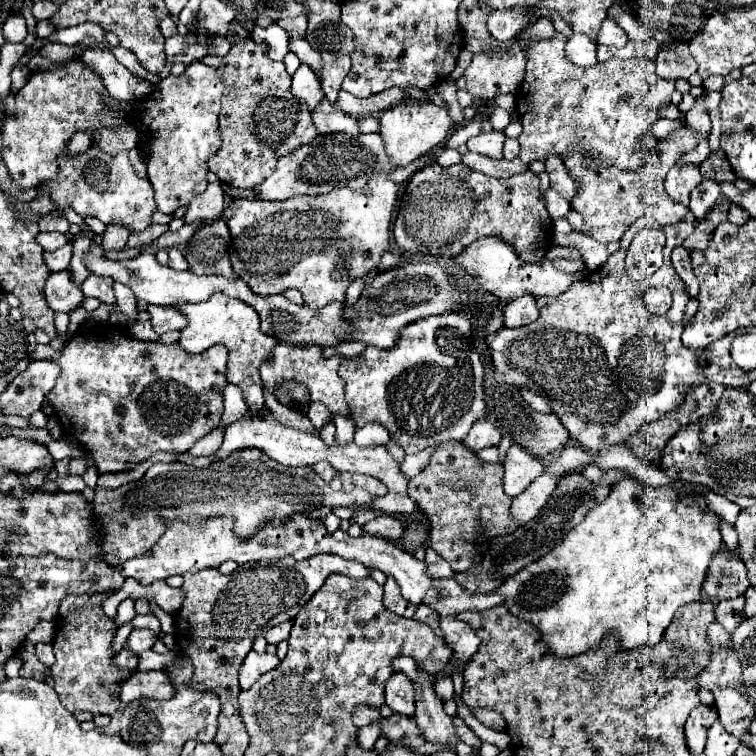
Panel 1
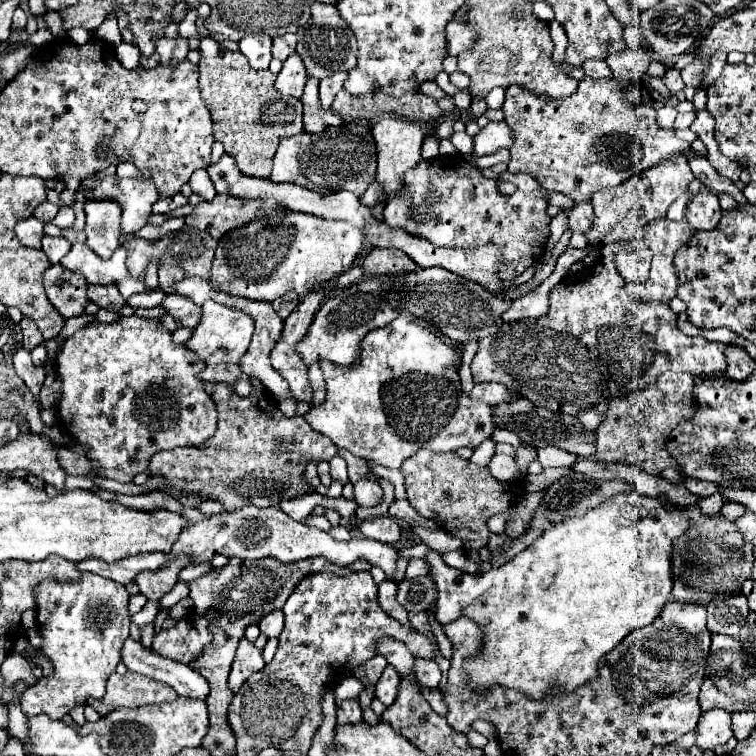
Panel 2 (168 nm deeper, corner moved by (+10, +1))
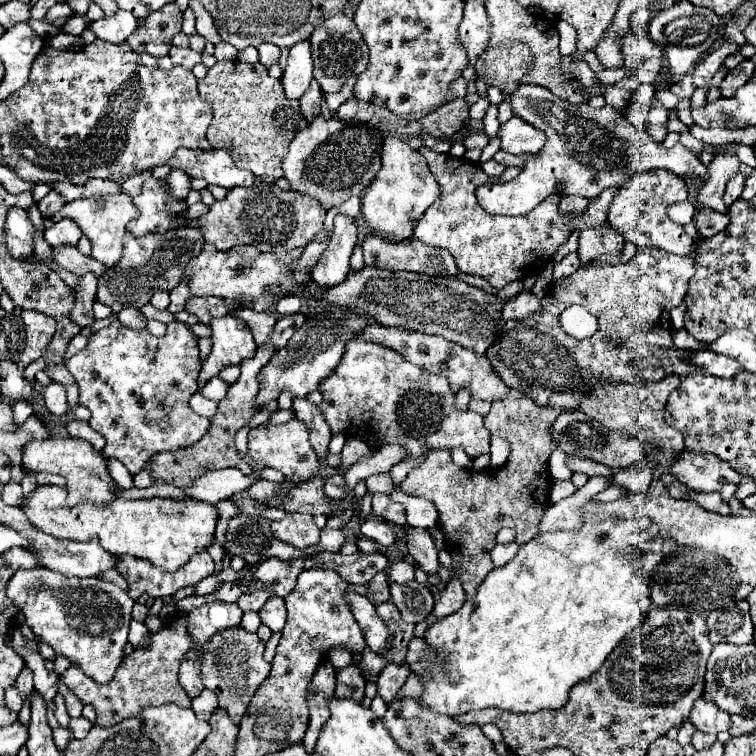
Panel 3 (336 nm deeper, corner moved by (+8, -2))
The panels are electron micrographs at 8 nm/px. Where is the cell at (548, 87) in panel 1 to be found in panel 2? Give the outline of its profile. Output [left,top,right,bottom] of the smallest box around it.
[504,77,746,205]

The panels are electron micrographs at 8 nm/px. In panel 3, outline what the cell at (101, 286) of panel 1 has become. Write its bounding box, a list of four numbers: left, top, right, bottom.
[96,228,200,314]

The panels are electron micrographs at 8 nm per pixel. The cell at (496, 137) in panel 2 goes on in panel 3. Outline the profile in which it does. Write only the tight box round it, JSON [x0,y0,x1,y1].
[498,116,546,154]

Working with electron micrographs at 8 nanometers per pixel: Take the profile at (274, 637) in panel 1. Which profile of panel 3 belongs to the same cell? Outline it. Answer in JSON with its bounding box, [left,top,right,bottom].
[258,596,286,632]

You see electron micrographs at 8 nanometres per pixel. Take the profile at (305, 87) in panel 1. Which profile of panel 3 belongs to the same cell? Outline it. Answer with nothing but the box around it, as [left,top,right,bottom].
[282,40,312,98]

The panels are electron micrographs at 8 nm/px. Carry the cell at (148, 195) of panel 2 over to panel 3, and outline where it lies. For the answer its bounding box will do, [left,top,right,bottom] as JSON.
[128,178,188,236]

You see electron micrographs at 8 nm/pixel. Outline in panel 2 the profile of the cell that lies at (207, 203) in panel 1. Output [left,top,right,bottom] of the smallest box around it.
[190,169,216,201]

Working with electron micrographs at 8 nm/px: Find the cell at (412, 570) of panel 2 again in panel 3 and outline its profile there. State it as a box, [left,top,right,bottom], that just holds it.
[388,562,414,584]

